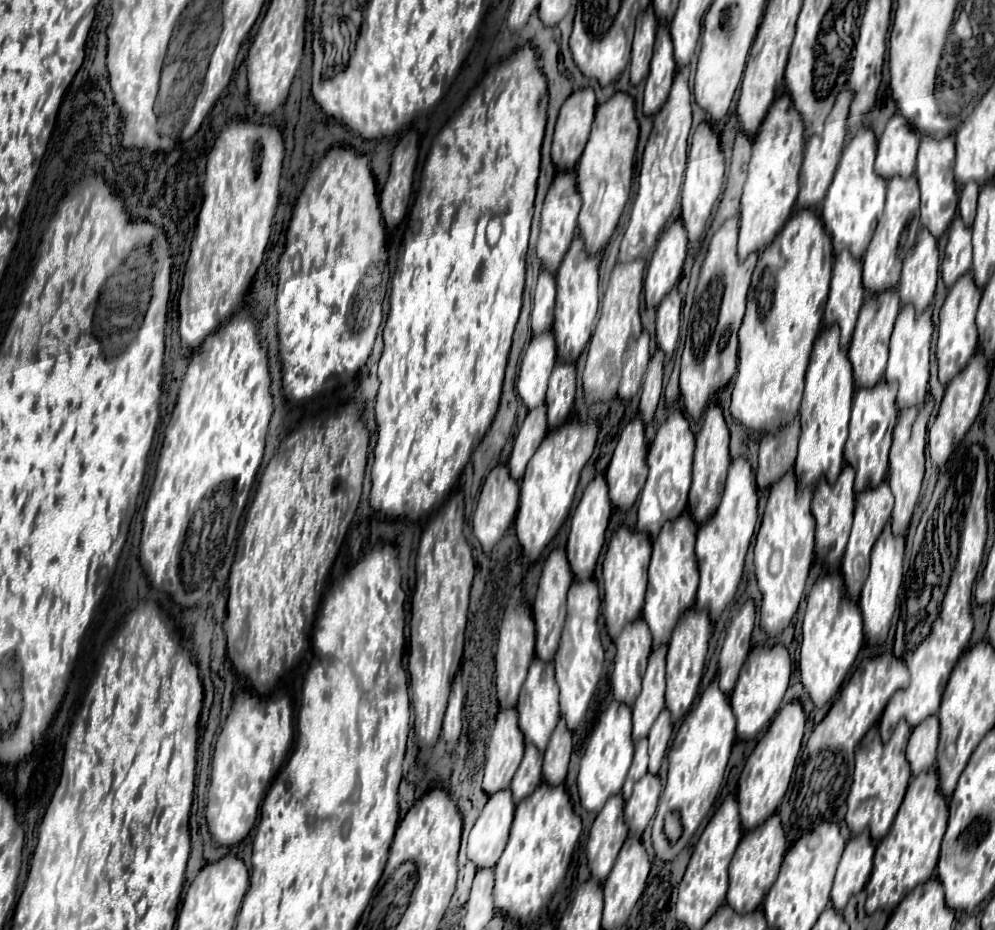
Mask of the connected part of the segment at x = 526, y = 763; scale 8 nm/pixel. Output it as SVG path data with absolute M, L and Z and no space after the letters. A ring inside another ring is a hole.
M526 742L522 764L516 770L510 784L514 802L520 802L528 794L532 794L532 790L536 790L540 782L542 782L542 754L536 750L536 746Z

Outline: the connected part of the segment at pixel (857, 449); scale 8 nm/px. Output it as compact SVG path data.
M880 380L872 388L858 388L852 398L850 434L844 446L846 462L856 470L854 490L860 492L866 486L878 486L888 472L889 452L892 444L892 428L896 424L896 386Z

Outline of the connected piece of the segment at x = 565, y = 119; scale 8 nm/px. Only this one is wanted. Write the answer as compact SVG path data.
M592 88L576 90L562 104L554 142L552 142L552 160L558 170L572 170L588 142L590 126L596 112L596 96Z

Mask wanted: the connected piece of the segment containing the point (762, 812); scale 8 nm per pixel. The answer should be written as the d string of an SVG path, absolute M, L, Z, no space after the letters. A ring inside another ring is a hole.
M798 700L788 702L778 710L766 734L758 740L756 748L748 756L738 782L738 806L740 806L740 820L744 830L752 830L752 826L758 826L760 822L764 822L764 818L772 816L778 804L782 802L782 796L786 794L790 784L796 756L800 752L804 724L806 724L806 716L802 712L802 704Z

